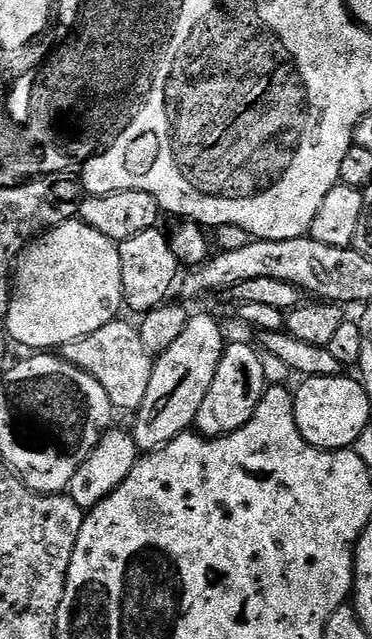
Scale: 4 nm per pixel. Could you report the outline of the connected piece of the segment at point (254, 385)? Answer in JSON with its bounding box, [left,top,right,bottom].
[194,342,268,438]

